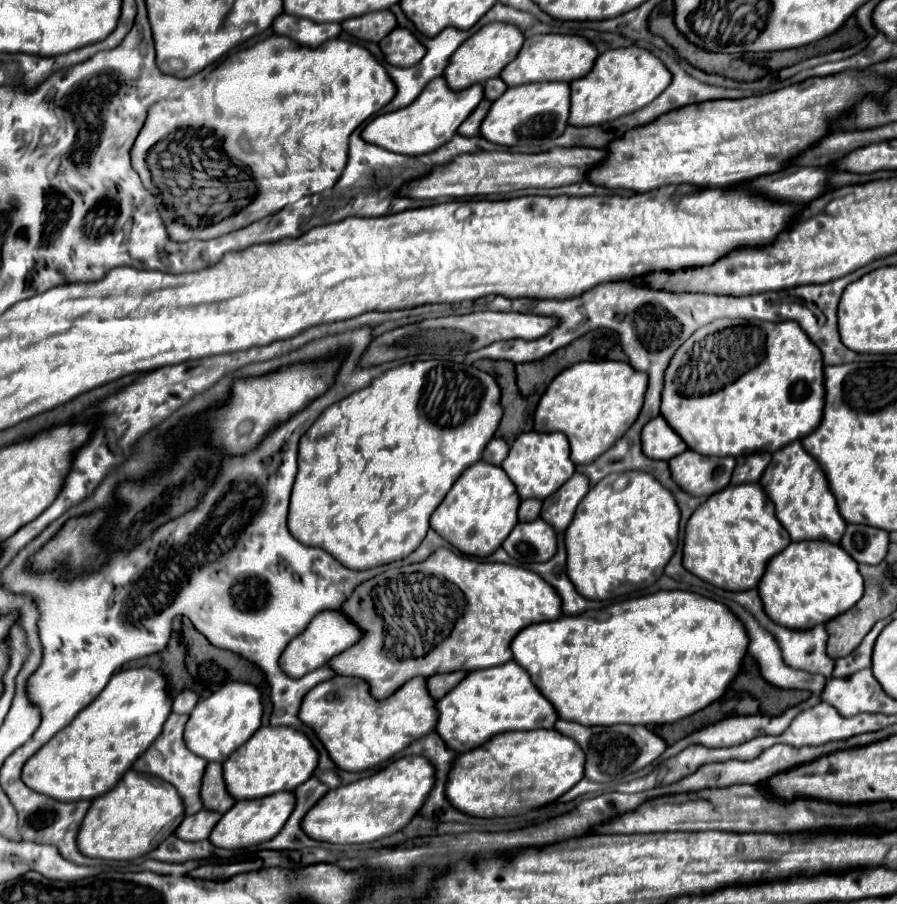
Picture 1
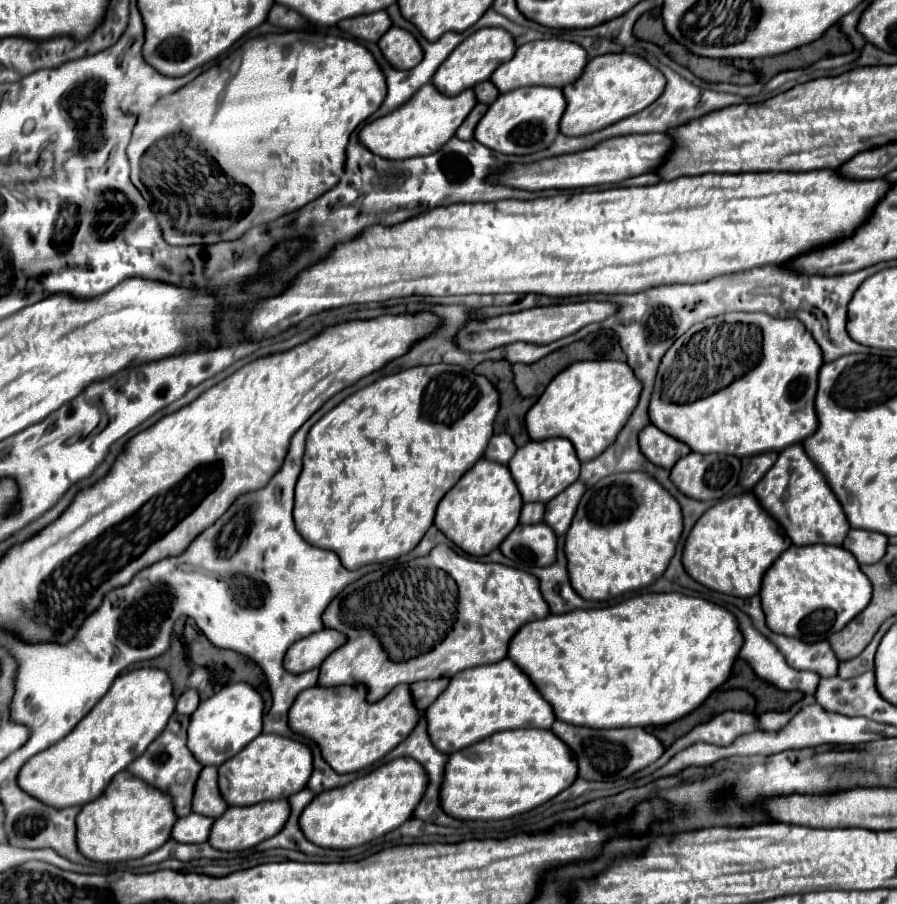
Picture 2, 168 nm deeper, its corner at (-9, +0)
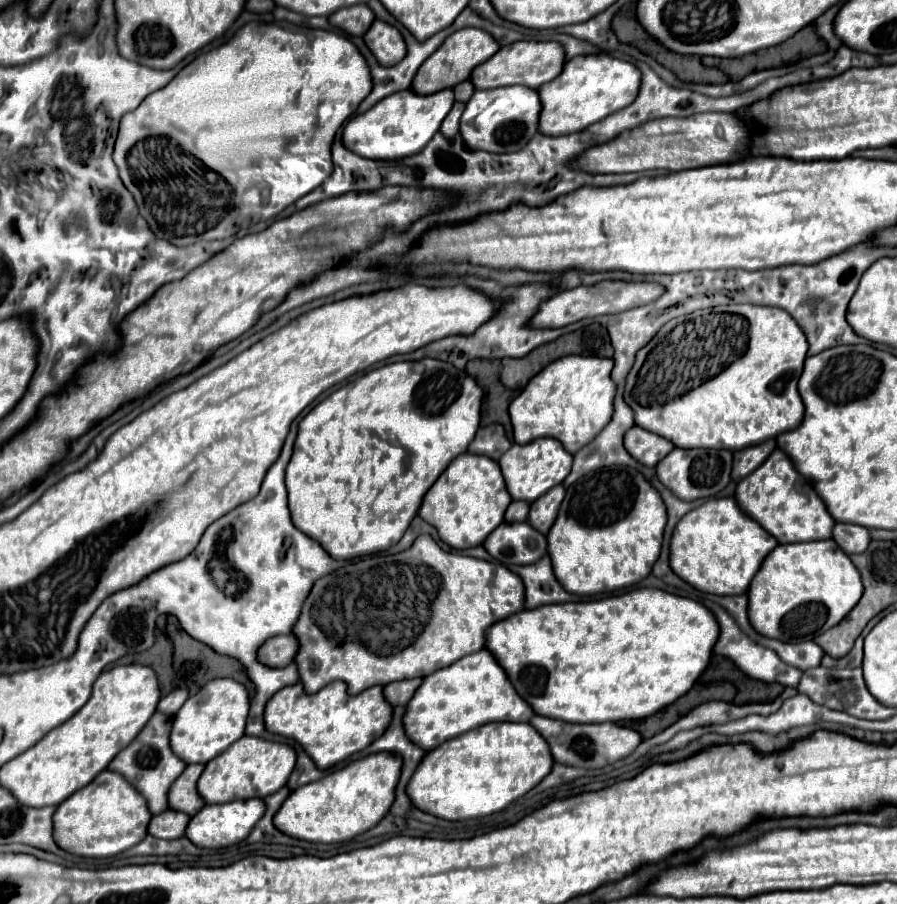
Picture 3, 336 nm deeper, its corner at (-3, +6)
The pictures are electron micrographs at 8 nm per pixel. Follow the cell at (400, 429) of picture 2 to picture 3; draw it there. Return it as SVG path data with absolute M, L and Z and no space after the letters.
M435 359L393 363L393 365L375 369L371 373L367 373L365 377L359 377L353 383L349 383L349 385L341 387L339 391L331 393L317 407L313 407L303 417L303 421L299 423L299 435L295 439L293 457L289 461L287 477L285 477L287 491L289 491L289 511L291 511L293 525L299 531L307 533L311 539L319 541L333 559L365 557L365 555L373 555L373 553L379 553L379 551L387 551L389 547L397 545L399 539L403 537L403 533L407 531L409 523L417 517L425 493L431 489L431 485L437 481L437 477L447 469L447 465L455 457L465 453L469 443L473 441L473 437L479 429L481 403L483 403L483 389L477 385L477 381L471 375L463 375L463 379L461 379L461 371L455 369L455 365L451 365L447 361L435 361Z

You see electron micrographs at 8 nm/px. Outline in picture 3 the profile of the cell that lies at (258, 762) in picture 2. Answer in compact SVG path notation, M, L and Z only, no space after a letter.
M245 735L235 745L231 745L231 749L225 749L219 757L215 757L215 761L209 761L205 765L205 771L199 777L197 787L207 803L229 803L251 797L265 799L267 795L287 785L295 769L295 763L297 763L297 753L293 747Z

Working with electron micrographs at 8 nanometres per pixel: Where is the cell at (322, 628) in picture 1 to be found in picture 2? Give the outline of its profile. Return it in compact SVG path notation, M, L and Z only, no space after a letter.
M319 631L313 633L301 641L295 641L289 651L285 653L287 659L283 659L283 667L289 673L305 673L323 663L323 659L333 653L341 643L345 643L343 635L337 635L337 631Z

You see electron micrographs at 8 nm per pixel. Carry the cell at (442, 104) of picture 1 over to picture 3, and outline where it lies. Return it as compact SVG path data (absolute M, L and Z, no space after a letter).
M405 89L385 97L367 113L353 117L343 129L343 143L367 159L403 159L423 151L431 137L439 131L443 119L455 103L453 89L443 89L433 95L419 95L413 89Z

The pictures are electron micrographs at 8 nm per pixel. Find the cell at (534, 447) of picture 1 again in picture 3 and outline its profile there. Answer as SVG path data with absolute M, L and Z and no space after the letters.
M541 437L541 439L535 439L535 441L527 443L527 445L517 445L515 443L499 459L499 465L501 465L503 477L505 477L509 495L513 499L521 499L521 501L527 501L527 503L533 503L543 493L547 493L551 487L563 483L563 479L571 471L571 463L573 463L571 453L567 453L565 447L553 437Z

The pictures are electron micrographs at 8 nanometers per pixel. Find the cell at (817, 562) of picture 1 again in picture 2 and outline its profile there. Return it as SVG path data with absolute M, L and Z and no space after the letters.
M791 545L777 563L769 567L769 575L763 579L759 597L771 631L815 643L841 631L869 605L871 583L859 569L857 559L853 559L853 555L843 547Z

